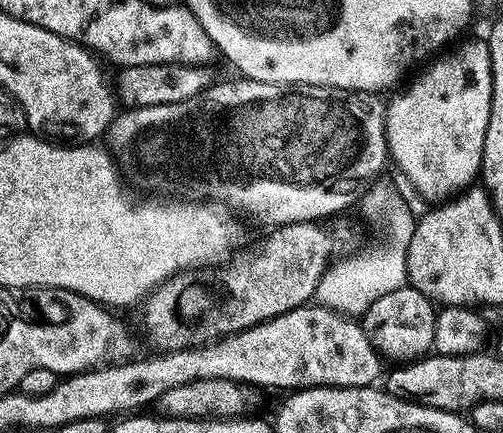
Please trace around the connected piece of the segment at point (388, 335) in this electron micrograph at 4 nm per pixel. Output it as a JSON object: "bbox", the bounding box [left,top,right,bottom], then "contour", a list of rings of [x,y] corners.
{"bbox":[361,285,437,361],"contour":[[[404,285],[377,297],[373,305],[361,316],[361,326],[369,342],[384,360],[414,361],[426,356],[434,348],[433,333],[437,307],[432,300],[421,294],[416,287]]]}

